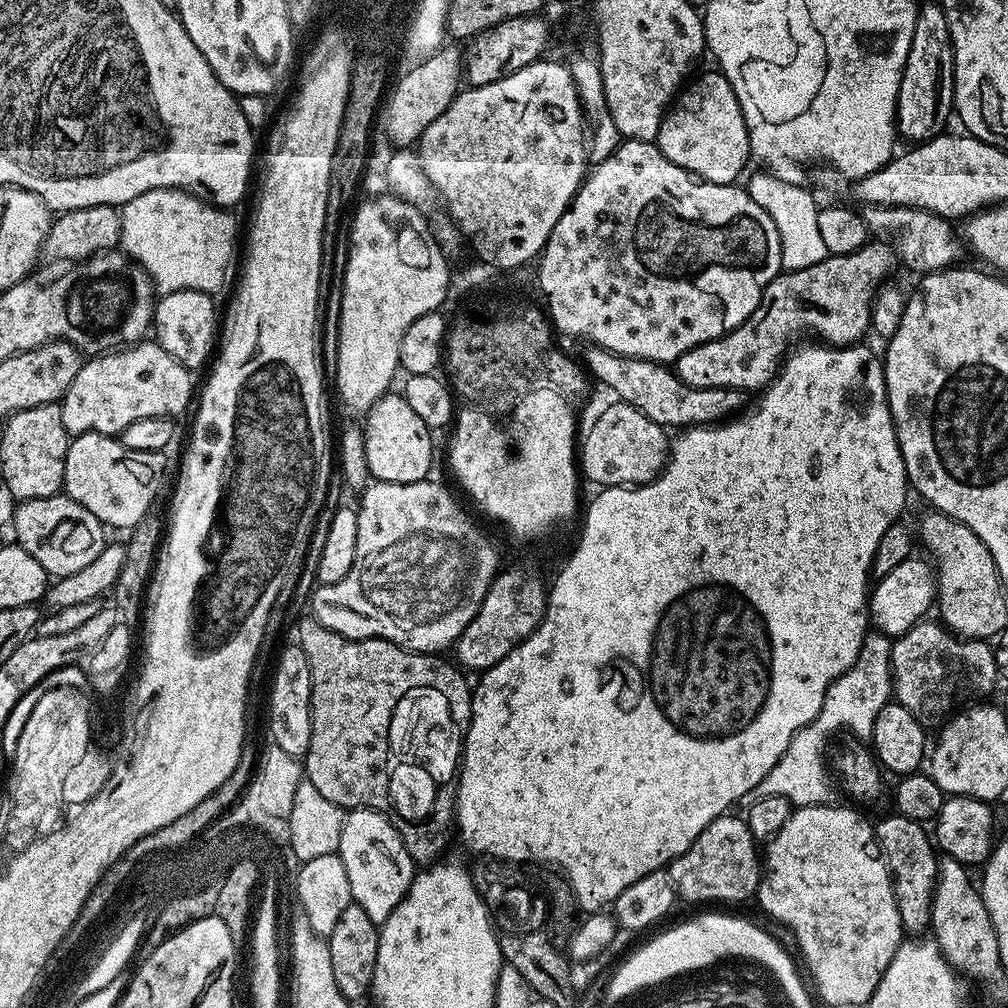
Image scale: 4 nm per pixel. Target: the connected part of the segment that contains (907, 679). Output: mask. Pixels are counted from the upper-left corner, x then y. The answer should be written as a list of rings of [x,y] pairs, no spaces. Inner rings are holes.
[[[921,620],[909,632],[892,641],[892,690],[895,703],[906,706],[906,710],[910,710],[910,714],[914,714],[914,718],[918,718],[918,722],[925,726],[939,725],[961,706],[987,697],[984,695],[998,681],[996,654],[988,640],[970,640],[955,635],[943,623],[933,620]]]

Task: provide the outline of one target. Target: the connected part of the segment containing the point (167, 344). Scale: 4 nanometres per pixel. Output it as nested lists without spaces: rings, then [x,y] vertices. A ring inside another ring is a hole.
[[[178,290],[163,293],[156,302],[155,343],[160,344],[166,354],[178,358],[178,362],[182,362],[182,366],[189,370],[197,370],[196,368],[202,367],[204,363],[209,363],[218,340],[218,316],[216,320],[216,304],[212,300],[215,299],[207,292]]]

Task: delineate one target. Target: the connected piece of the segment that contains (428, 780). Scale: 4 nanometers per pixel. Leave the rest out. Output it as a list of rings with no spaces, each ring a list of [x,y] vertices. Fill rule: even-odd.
[[[314,618],[307,619],[297,626],[297,637],[295,636],[300,649],[306,654],[306,662],[310,662],[312,683],[312,733],[308,753],[302,758],[303,775],[327,801],[336,803],[343,810],[368,808],[380,812],[391,820],[416,866],[428,866],[439,861],[443,857],[440,855],[443,854],[448,839],[454,836],[458,765],[462,759],[464,736],[468,732],[469,724],[472,723],[473,689],[466,686],[464,672],[451,659],[440,660],[444,658],[427,652],[410,652],[407,648],[392,643],[391,640],[351,640],[322,626]]]

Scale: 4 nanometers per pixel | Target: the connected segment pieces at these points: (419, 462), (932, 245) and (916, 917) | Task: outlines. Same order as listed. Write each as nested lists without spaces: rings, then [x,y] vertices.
[[[386,394],[381,400],[375,404],[368,413],[366,413],[366,423],[363,425],[366,462],[368,463],[373,481],[385,480],[386,482],[398,482],[405,484],[406,482],[418,482],[419,480],[429,479],[432,468],[432,436],[433,433],[426,426],[426,422],[422,422],[422,418],[418,418],[418,414],[414,414],[410,402],[406,402],[403,394]]]
[[[868,206],[863,209],[862,212],[864,221],[866,222],[866,226],[868,227],[869,233],[873,237],[876,238],[887,238],[891,243],[895,246],[896,250],[898,251],[899,259],[902,261],[902,264],[905,264],[906,267],[909,268],[910,271],[916,272],[916,273],[926,273],[926,272],[937,272],[938,270],[942,270],[943,268],[950,268],[953,267],[957,263],[956,260],[960,256],[960,244],[962,248],[962,240],[959,235],[956,236],[954,233],[952,233],[952,228],[954,228],[953,221],[950,220],[943,220],[941,216],[938,214],[934,214],[933,212],[927,212],[926,210],[918,210],[917,208],[887,208],[886,206]]]
[[[899,814],[884,816],[875,821],[876,845],[892,877],[892,889],[905,933],[920,934],[932,923],[932,895],[936,889],[937,849],[925,825]]]

